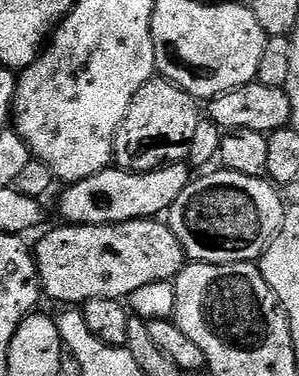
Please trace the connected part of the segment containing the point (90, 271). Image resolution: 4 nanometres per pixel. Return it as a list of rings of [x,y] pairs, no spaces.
[[[158,219],[130,220],[120,224],[67,224],[47,232],[34,245],[35,266],[39,271],[39,283],[44,297],[47,296],[59,306],[82,306],[93,298],[123,300],[141,286],[162,280],[174,281],[185,263],[181,242],[172,234],[166,223]]]

